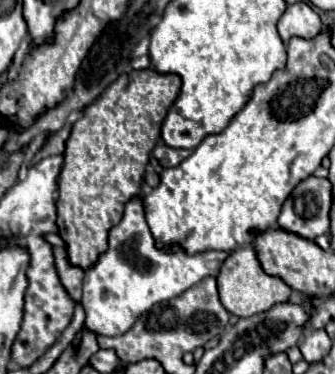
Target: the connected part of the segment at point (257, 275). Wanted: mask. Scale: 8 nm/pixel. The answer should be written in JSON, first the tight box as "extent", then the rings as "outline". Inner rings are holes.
{"extent":[217,247,291,317],"outline":[[[241,247],[229,253],[217,275],[217,287],[223,307],[237,317],[251,317],[255,313],[263,313],[271,309],[275,303],[287,301],[291,295],[291,287],[281,277],[273,277],[263,271],[257,259],[257,251],[253,247]]]}

